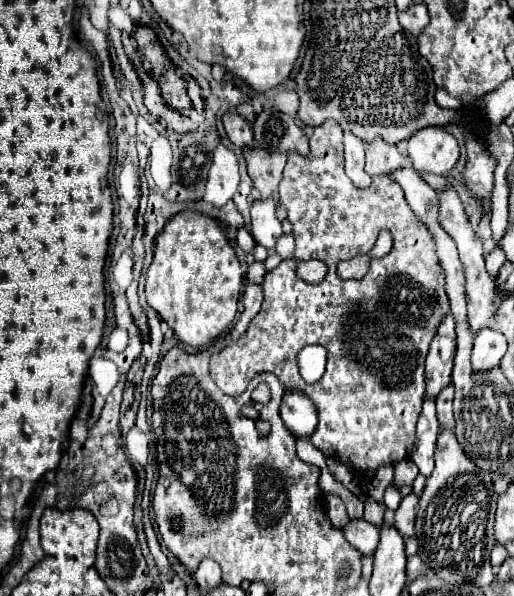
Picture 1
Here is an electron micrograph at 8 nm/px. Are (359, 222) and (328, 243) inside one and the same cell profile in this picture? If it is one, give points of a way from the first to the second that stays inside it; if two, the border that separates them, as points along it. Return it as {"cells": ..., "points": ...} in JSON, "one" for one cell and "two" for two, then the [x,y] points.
{"cells":"one","points":[[350,224]]}

